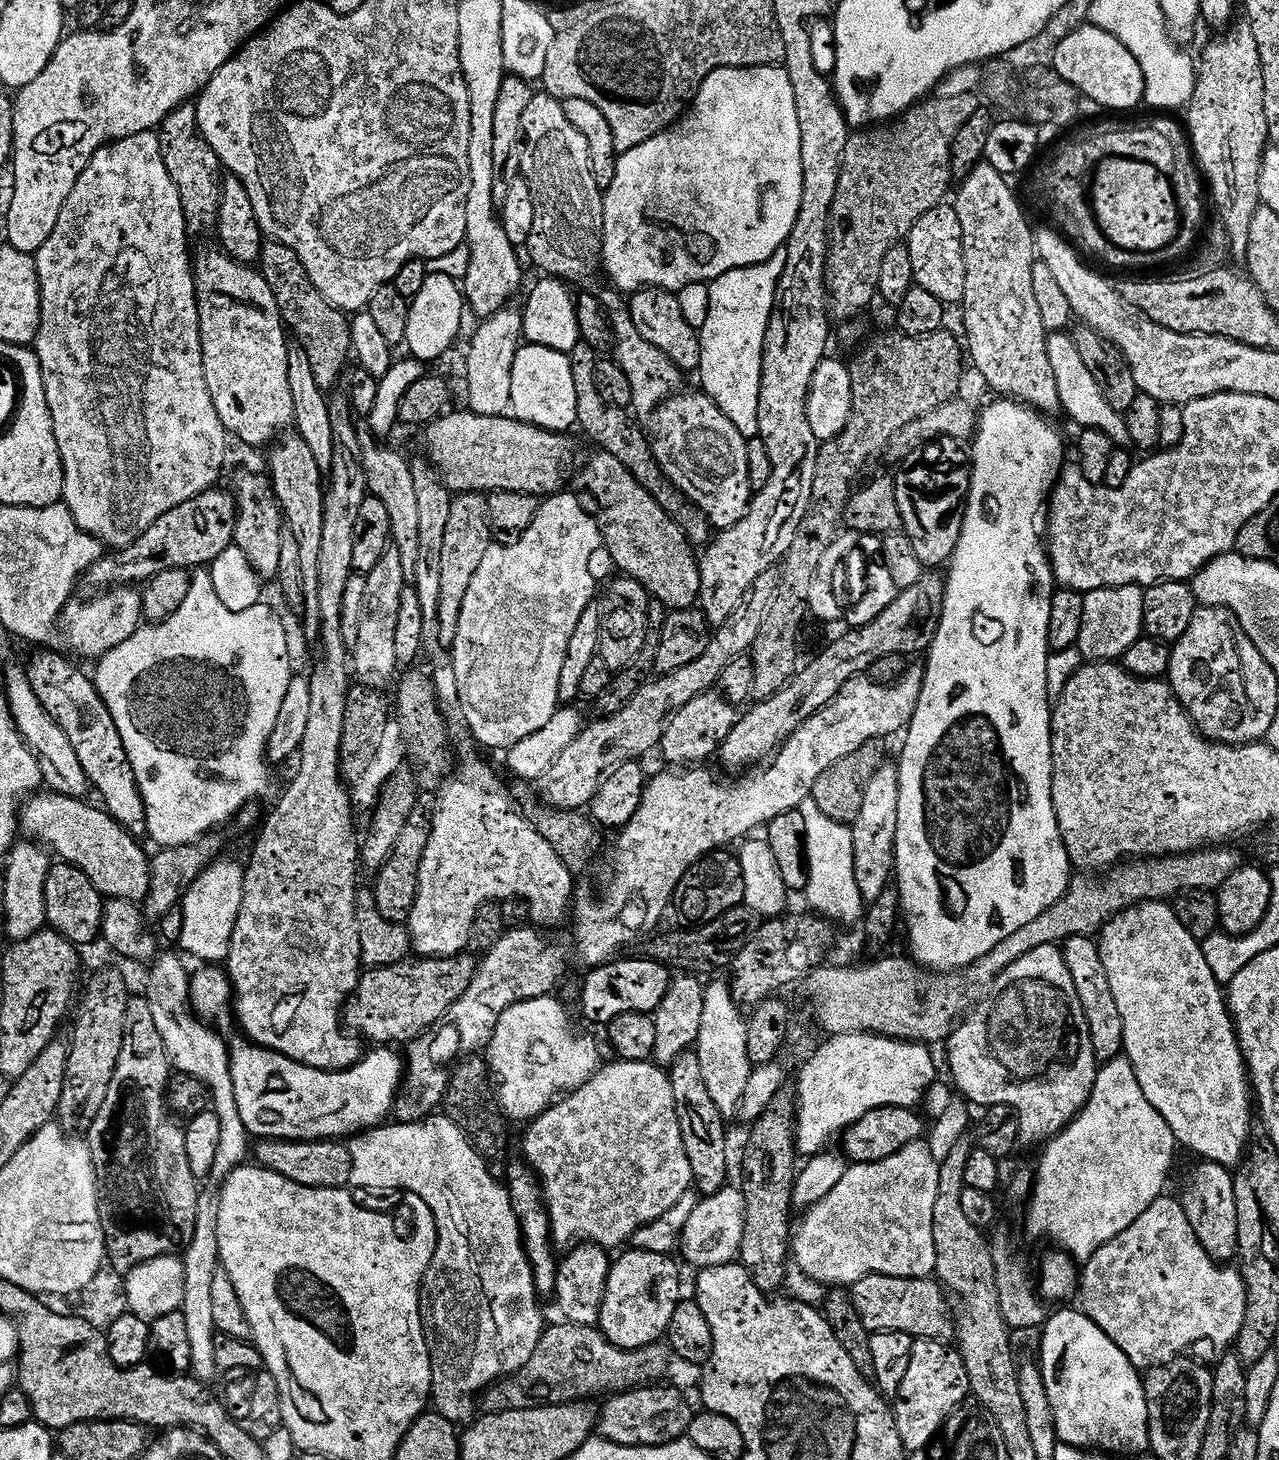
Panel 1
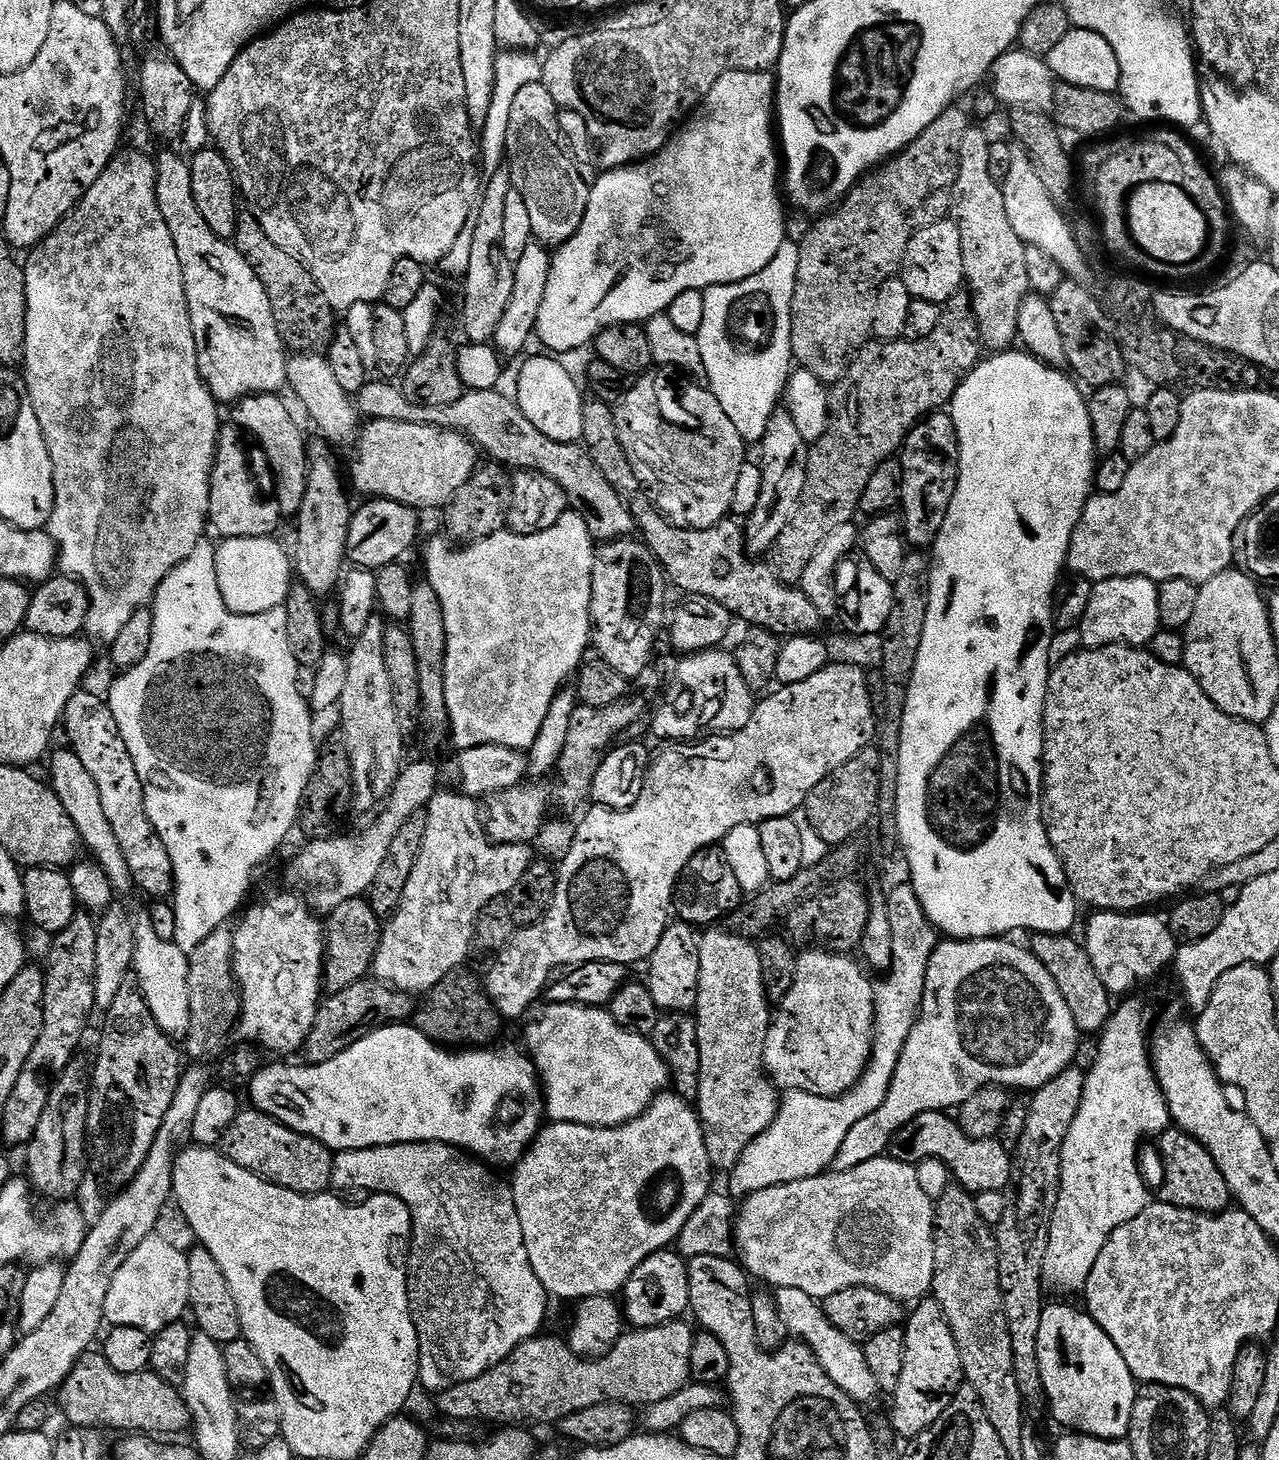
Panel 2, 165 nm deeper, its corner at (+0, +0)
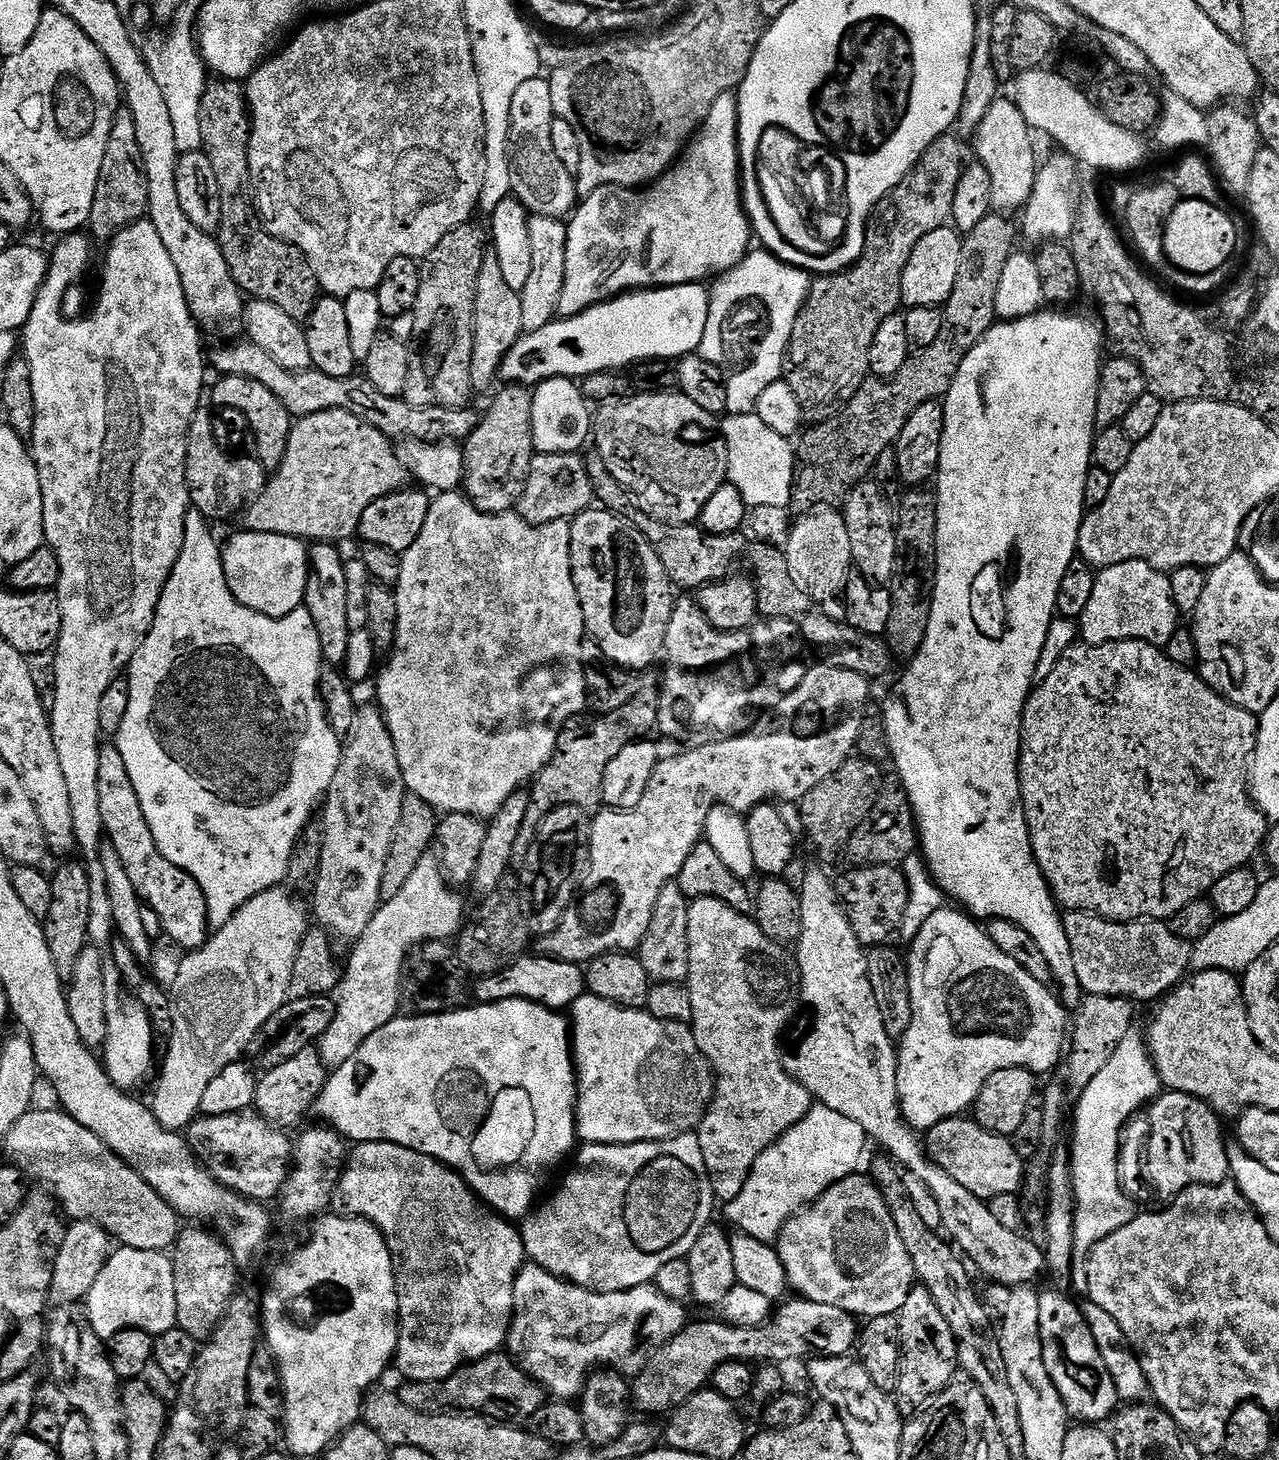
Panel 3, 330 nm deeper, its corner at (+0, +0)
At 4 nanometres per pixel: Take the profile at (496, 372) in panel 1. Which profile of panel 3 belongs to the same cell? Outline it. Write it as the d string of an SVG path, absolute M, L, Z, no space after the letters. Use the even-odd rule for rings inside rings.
M529 215L530 222L530 278L520 293L522 302L522 326L525 333L542 330L550 321L557 319L562 282L566 280L566 238L568 225L558 218Z

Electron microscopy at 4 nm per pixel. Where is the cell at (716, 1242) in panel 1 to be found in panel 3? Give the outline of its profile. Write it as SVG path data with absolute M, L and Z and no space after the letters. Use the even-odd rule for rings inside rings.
M850 1175L830 1186L813 1204L791 1216L774 1247L788 1275L789 1289L797 1297L838 1306L838 1310L846 1310L857 1318L895 1316L917 1283L914 1262L910 1262L910 1250L906 1250L898 1226L894 1226L888 1200L871 1178L860 1175Z

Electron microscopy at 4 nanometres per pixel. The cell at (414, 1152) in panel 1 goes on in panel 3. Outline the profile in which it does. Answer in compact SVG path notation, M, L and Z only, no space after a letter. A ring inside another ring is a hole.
M385 1140L370 1142L369 1144L356 1144L347 1153L344 1173L340 1175L338 1189L339 1199L344 1199L343 1211L350 1216L359 1216L362 1220L370 1221L386 1238L388 1249L392 1255L392 1265L396 1267L396 1289L398 1290L398 1310L400 1311L400 1337L396 1347L394 1361L395 1371L404 1375L405 1381L434 1382L442 1378L450 1378L463 1368L465 1364L473 1364L492 1352L499 1352L507 1345L508 1331L512 1325L512 1311L514 1310L514 1282L516 1275L526 1263L524 1254L524 1238L521 1229L511 1220L505 1220L498 1212L493 1212L479 1196L473 1192L472 1187L464 1181L463 1175L445 1164L422 1154L418 1150L410 1150L406 1146L391 1144Z

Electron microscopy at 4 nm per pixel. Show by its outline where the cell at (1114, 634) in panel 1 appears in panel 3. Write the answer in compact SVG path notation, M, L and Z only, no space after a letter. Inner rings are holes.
M1144 560L1118 562L1118 566L1101 568L1096 572L1094 595L1078 621L1078 632L1086 644L1105 644L1115 640L1145 640L1147 644L1163 646L1170 642L1170 634L1178 627L1178 613L1174 606L1174 594L1170 594L1168 576L1150 566Z

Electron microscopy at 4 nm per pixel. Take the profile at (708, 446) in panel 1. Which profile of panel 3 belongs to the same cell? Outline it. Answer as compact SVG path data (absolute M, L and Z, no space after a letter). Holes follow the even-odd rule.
M680 390L641 391L641 396L629 394L623 400L611 400L594 412L594 444L600 451L599 463L606 465L613 478L627 488L641 510L664 524L696 524L702 506L726 483L728 451L720 435L715 415L702 410Z

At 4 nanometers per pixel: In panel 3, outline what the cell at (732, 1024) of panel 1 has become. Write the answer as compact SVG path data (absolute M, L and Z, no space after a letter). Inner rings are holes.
M714 898L693 900L688 905L690 926L690 970L686 981L694 1014L690 1027L702 1050L704 1059L716 1074L716 1092L712 1103L704 1110L704 1117L696 1132L702 1146L712 1193L717 1201L736 1200L746 1186L746 1178L761 1154L778 1137L786 1134L812 1108L811 1094L784 1069L785 1057L780 1056L780 1035L801 1003L800 966L795 955L785 945L775 942L757 926L751 915L734 910Z

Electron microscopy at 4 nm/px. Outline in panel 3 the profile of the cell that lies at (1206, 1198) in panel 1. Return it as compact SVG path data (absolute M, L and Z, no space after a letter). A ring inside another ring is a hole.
M1164 1090L1152 1101L1150 1111L1148 1120L1152 1123L1152 1133L1148 1136L1148 1180L1158 1195L1171 1198L1195 1184L1223 1184L1229 1179L1229 1141L1224 1140L1224 1128L1220 1125L1222 1117L1205 1100L1185 1092Z

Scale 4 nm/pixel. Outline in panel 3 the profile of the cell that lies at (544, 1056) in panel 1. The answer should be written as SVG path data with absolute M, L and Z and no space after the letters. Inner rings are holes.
M585 994L582 998L578 998L572 1003L570 1009L570 1031L572 1033L572 1059L576 1066L576 1134L583 1143L586 1144L637 1144L643 1140L672 1140L676 1136L681 1136L687 1132L696 1132L700 1127L702 1118L704 1117L705 1107L712 1103L712 1095L716 1092L716 1074L712 1071L709 1064L706 1063L702 1050L698 1050L698 1042L694 1038L691 1027L688 1024L679 1024L673 1020L663 1020L662 1018L654 1018L647 1010L642 1008L619 1008L616 1004L606 1002L602 998Z

